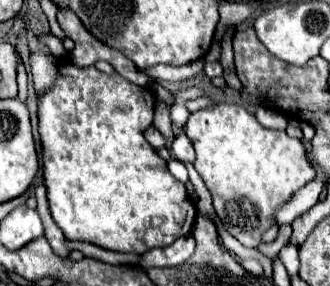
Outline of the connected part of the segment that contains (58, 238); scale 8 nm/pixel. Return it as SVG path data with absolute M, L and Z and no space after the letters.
M42 183L36 187L36 199L38 199L38 209L36 209L36 211L40 213L40 219L42 219L42 223L44 223L44 231L46 231L48 243L52 245L54 251L58 251L58 255L68 257L68 251L66 251L66 245L64 245L66 237L64 237L64 233L58 229L58 225L54 223L54 219L52 219L52 215L50 215L48 199L46 199L46 187L44 187Z

